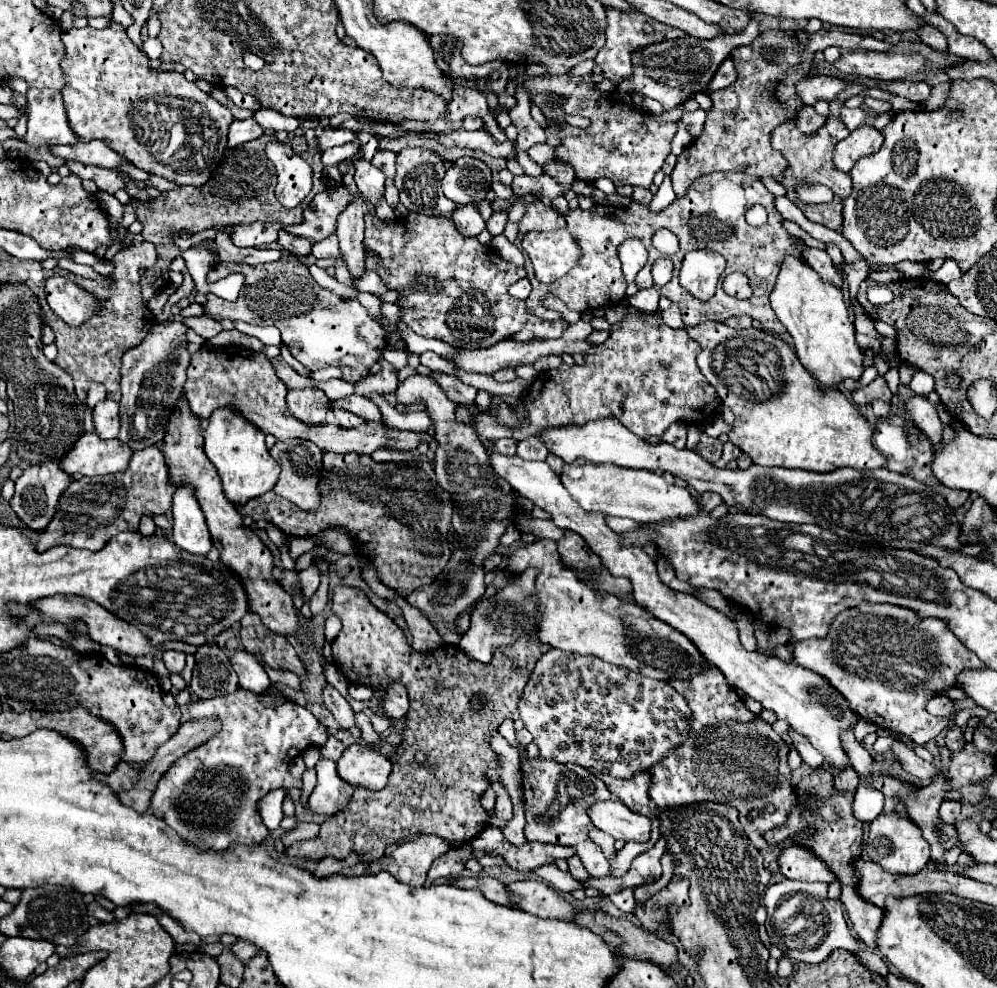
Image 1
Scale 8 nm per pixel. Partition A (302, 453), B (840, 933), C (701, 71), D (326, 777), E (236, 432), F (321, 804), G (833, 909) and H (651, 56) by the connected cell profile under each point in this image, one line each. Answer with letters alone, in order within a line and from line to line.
A
B G
C H
D F
E

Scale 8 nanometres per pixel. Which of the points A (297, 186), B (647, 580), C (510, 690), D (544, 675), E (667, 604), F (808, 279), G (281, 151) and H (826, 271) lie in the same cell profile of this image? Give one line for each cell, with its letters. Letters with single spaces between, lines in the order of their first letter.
A G
B E
C
D
F
H

